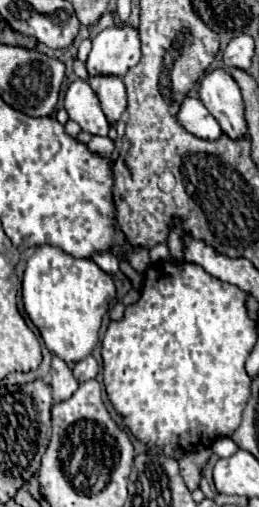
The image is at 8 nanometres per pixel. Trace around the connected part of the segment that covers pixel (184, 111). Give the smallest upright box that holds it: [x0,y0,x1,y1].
[176,98,222,140]

